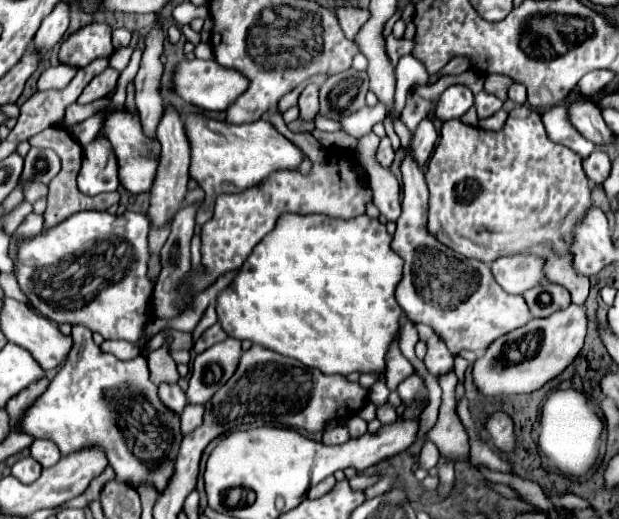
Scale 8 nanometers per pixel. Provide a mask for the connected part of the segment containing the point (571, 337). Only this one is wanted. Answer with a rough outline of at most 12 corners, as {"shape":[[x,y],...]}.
{"shape":[[586,307],[496,339],[472,363],[482,397],[534,393],[580,353]]}

